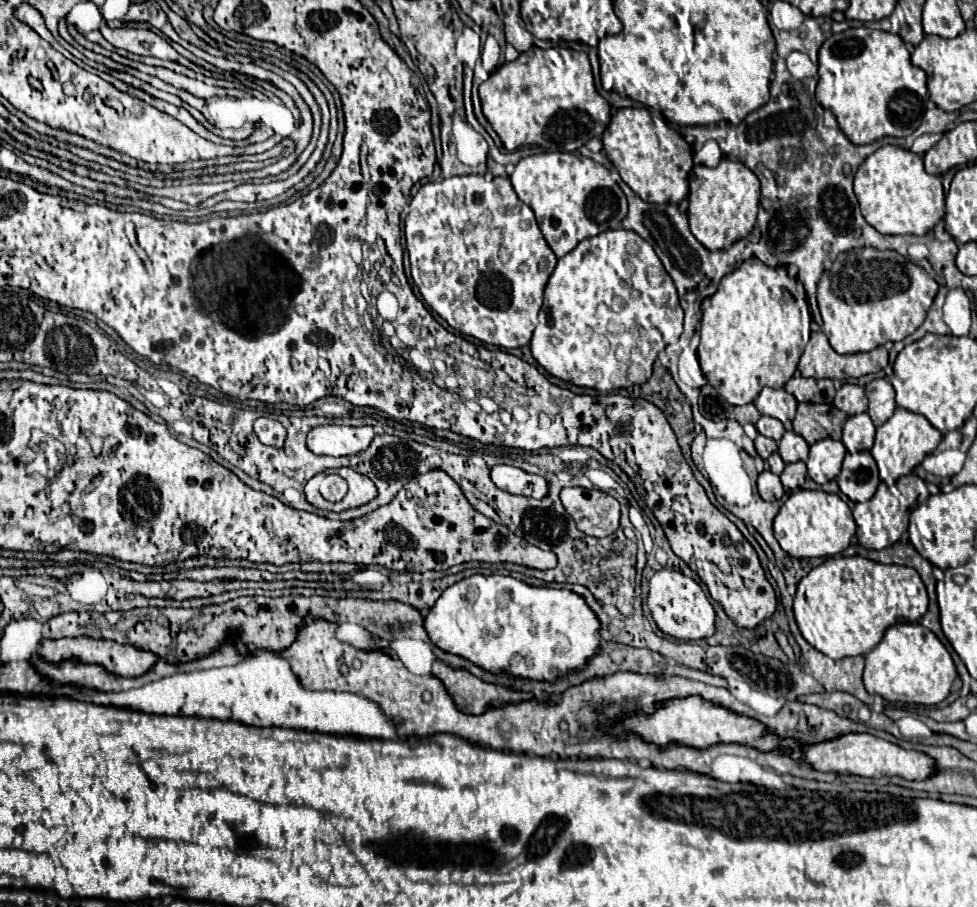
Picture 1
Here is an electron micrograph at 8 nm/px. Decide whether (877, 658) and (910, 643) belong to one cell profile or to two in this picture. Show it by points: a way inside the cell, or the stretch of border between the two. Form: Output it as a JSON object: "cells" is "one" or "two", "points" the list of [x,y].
{"cells":"one","points":[[879,656],[899,660]]}

